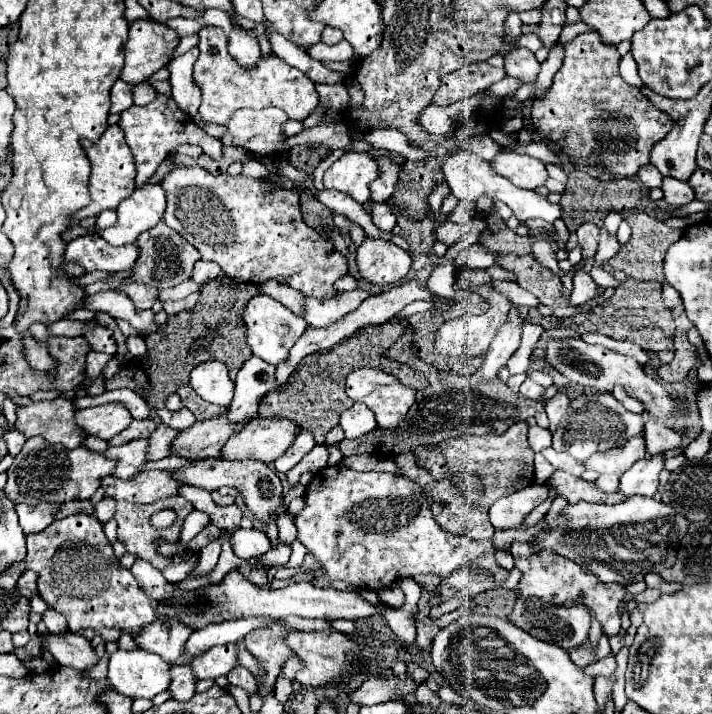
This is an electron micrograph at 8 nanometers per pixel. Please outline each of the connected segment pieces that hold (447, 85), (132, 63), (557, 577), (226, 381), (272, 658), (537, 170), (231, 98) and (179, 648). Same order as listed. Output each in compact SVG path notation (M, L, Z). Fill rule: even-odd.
M488 62L468 64L442 78L440 88L434 94L434 104L446 106L446 104L454 104L458 100L470 98L478 92L484 92L488 86L502 80L504 76L506 76L504 68L490 66Z
M136 20L130 24L130 36L124 46L126 60L120 72L120 80L140 84L156 70L164 68L178 44L178 34L154 20Z
M516 542L510 546L516 568L522 572L522 578L516 586L516 598L540 598L548 604L584 604L592 610L594 618L602 624L602 630L608 636L616 636L620 632L620 614L618 608L626 596L626 586L622 584L602 584L594 574L588 574L584 566L578 562L564 558L552 550L536 552L530 544Z
M202 362L190 372L190 386L200 398L212 404L228 406L234 396L234 382L222 362Z
M272 622L270 626L256 628L254 632L248 632L244 636L246 648L256 658L260 658L264 662L264 666L266 666L266 682L268 682L268 686L274 684L276 674L280 672L280 666L294 652L286 644L286 636L290 632L296 632L296 628L290 628L290 626L280 624L280 622Z
M504 150L504 152L496 154L496 158L490 162L490 166L500 176L514 182L518 188L536 190L548 178L544 162L524 156L524 154L518 154L518 152L512 152L512 150Z
M220 28L200 30L200 58L194 64L194 82L202 90L202 104L198 108L200 118L204 122L222 126L238 108L262 110L266 106L278 106L288 114L288 118L304 120L320 104L316 84L304 72L278 58L274 52L260 56L254 68L242 68L230 56L228 38Z
M159 615L154 624L148 624L142 628L142 632L138 632L138 636L134 636L134 642L138 648L154 652L168 664L174 664L184 652L184 642L190 634L192 630L188 626L168 616Z

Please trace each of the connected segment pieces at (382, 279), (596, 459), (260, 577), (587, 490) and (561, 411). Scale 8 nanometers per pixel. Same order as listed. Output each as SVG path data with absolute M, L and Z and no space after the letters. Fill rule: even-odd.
M366 236L356 248L356 262L362 278L372 284L400 282L412 266L412 258L406 250L388 240L376 240L372 236Z
M638 436L638 438L630 438L630 442L622 448L594 452L588 460L582 462L582 466L586 470L598 472L598 474L620 476L622 472L626 472L626 468L630 468L634 464L634 460L638 460L642 456L644 456L644 440Z
M242 566L240 570L242 570L244 576L246 576L250 582L254 582L256 586L268 584L268 580L266 580L266 572L262 572L262 570L250 570L250 568L246 568L246 566Z
M556 470L550 478L548 484L556 488L558 494L562 494L568 504L578 504L578 502L602 502L602 492L592 484L584 482L582 478L576 478L568 472Z
M558 392L548 404L546 404L546 414L550 418L550 432L554 428L558 428L558 424L566 418L566 412L568 412L568 406L570 406L570 400L564 392Z

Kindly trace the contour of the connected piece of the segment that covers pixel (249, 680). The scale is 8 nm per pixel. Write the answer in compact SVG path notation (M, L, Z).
M236 666L232 672L228 672L228 682L230 684L236 684L236 686L240 686L240 688L244 688L248 694L252 694L252 692L256 692L256 686L254 686L254 676L246 670L246 668L242 668L242 666Z

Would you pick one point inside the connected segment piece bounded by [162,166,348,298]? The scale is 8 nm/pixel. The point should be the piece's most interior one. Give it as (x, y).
(254, 229)

